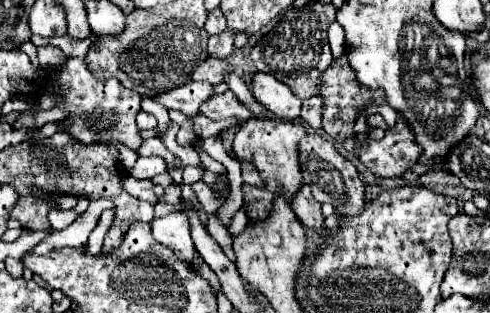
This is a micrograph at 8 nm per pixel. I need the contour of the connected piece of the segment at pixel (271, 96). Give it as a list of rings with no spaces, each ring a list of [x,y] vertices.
[[[272,74],[254,76],[254,98],[278,118],[294,120],[300,116],[302,100],[294,96],[292,90],[288,90],[288,86],[272,78]]]

